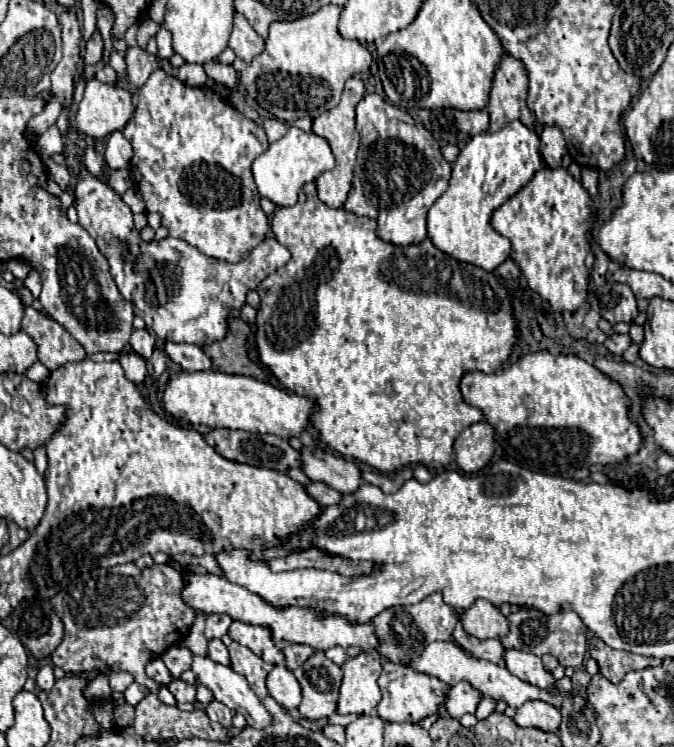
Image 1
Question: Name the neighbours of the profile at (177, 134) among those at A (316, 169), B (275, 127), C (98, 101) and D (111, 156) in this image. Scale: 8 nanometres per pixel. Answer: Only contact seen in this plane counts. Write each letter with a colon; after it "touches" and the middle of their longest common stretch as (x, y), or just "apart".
A: touches (252, 172)
B: touches (265, 134)
C: touches (133, 113)
D: touches (131, 146)

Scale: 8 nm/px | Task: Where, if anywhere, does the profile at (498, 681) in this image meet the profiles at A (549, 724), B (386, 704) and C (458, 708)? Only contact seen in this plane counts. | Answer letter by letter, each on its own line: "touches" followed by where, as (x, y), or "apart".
A: touches (538, 699)
B: touches (428, 675)
C: touches (468, 683)

